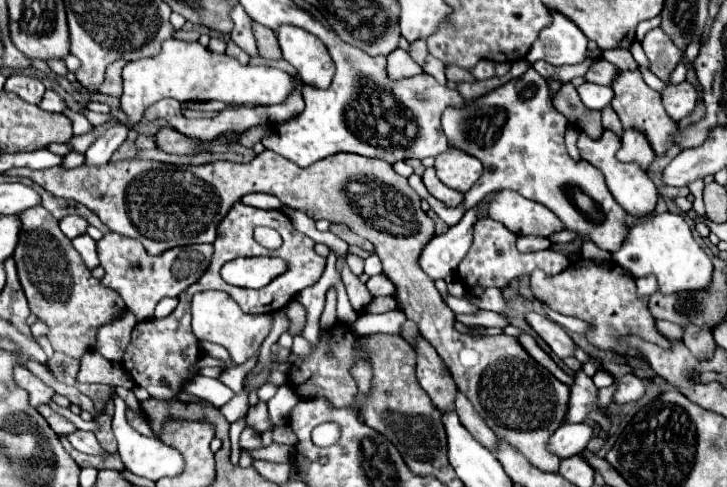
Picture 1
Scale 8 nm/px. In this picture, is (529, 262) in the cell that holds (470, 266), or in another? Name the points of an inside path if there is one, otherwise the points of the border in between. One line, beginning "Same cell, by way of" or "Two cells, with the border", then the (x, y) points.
Same cell, by way of (500, 262)

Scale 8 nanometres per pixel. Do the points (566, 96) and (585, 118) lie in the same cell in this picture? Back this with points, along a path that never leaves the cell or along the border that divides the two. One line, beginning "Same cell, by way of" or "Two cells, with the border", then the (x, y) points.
Same cell, by way of (580, 110)

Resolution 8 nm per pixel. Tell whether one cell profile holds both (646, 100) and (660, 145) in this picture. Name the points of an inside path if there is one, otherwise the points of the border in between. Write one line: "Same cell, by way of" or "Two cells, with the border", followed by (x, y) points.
Same cell, by way of (656, 123)

